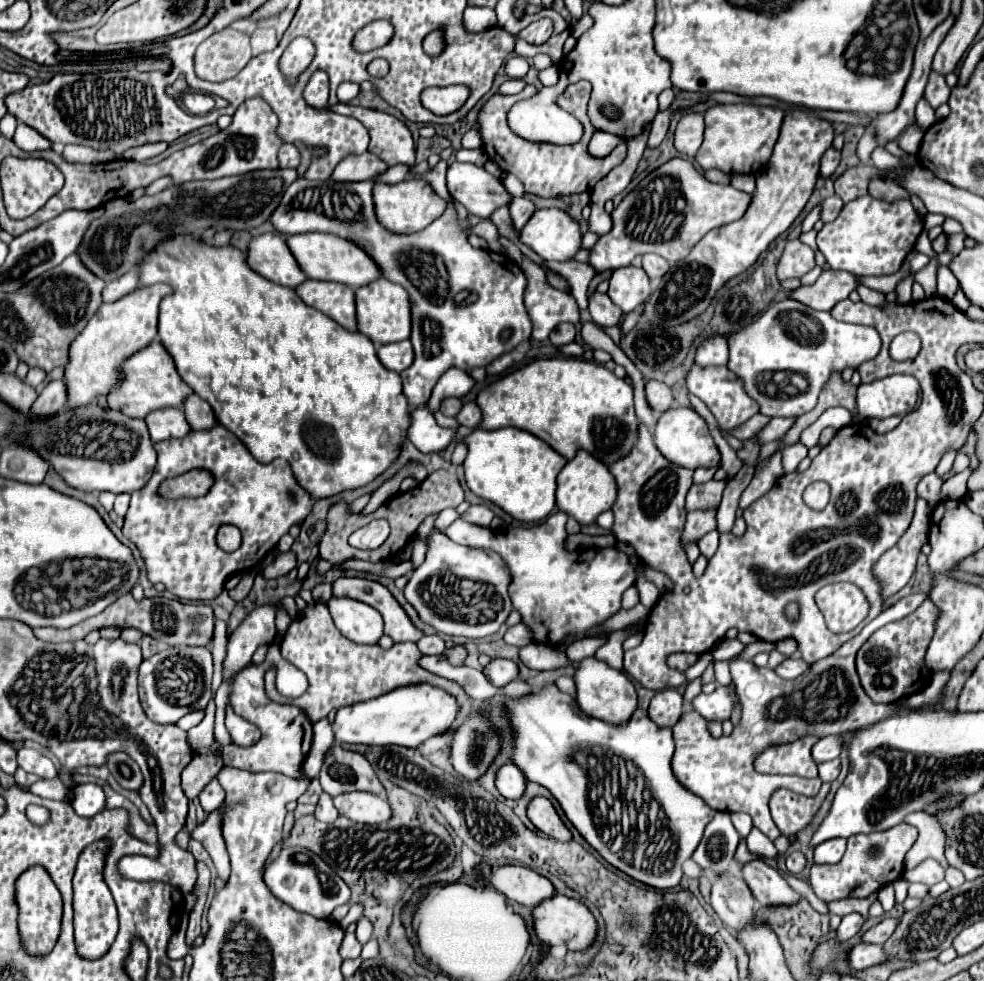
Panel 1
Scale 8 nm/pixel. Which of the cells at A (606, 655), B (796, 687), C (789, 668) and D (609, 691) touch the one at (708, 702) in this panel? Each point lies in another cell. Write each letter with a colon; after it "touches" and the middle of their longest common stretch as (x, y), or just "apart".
A: apart
B: touches (738, 694)
C: apart
D: apart

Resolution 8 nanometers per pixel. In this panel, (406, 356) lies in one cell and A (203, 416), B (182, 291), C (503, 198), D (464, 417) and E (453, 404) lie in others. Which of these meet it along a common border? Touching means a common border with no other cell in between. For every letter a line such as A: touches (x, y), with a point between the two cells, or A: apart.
A: apart
B: touches (383, 364)
C: apart
D: apart
E: apart

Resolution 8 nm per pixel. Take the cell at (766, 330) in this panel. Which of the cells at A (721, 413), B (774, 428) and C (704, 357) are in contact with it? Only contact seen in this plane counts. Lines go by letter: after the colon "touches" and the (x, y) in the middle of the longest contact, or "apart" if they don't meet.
A: touches (744, 387)
B: touches (784, 416)
C: touches (728, 350)

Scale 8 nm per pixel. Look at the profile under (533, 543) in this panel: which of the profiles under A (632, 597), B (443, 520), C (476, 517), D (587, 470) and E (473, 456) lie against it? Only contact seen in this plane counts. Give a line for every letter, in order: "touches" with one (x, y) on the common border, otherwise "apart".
A: touches (623, 594)
B: touches (452, 523)
C: touches (474, 523)
D: touches (563, 511)
E: touches (540, 521)

